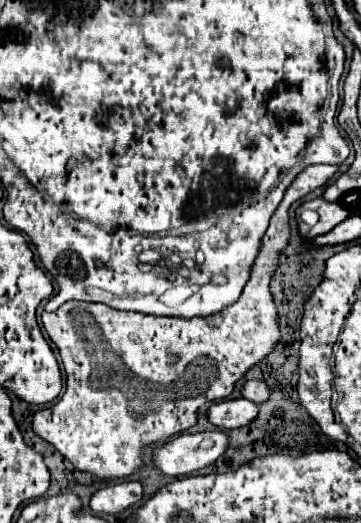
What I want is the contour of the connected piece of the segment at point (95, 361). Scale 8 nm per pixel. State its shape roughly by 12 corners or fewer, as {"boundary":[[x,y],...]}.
{"boundary":[[292,202],[270,218],[238,302],[182,320],[64,302],[42,324],[66,392],[34,432],[118,480],[144,444],[280,340],[268,284]]}

